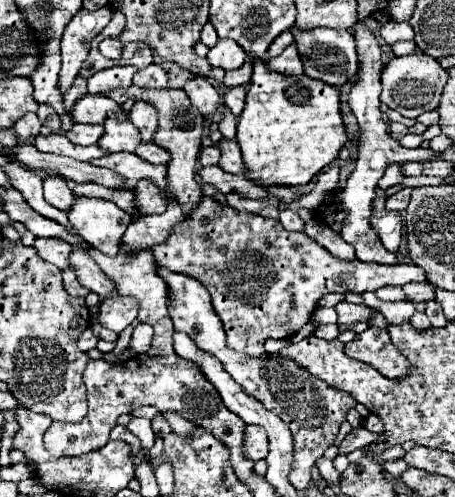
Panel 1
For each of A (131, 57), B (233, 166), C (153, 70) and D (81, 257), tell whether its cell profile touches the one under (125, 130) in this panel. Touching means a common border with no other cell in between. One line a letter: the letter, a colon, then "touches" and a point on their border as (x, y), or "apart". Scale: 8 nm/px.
A: apart
B: apart
C: apart
D: apart

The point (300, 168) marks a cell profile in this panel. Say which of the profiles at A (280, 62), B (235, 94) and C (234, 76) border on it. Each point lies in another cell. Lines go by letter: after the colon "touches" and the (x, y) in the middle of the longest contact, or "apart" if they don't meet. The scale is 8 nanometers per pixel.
A: touches (280, 71)
B: touches (244, 102)
C: touches (251, 70)

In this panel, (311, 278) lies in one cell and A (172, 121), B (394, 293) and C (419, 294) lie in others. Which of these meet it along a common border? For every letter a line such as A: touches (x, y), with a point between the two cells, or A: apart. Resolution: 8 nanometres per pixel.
A: touches (195, 206)
B: touches (388, 285)
C: touches (415, 282)

